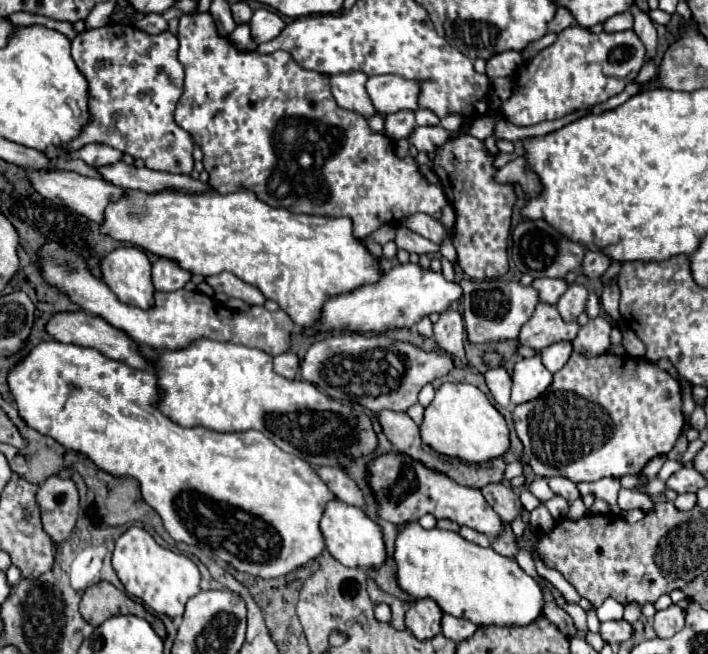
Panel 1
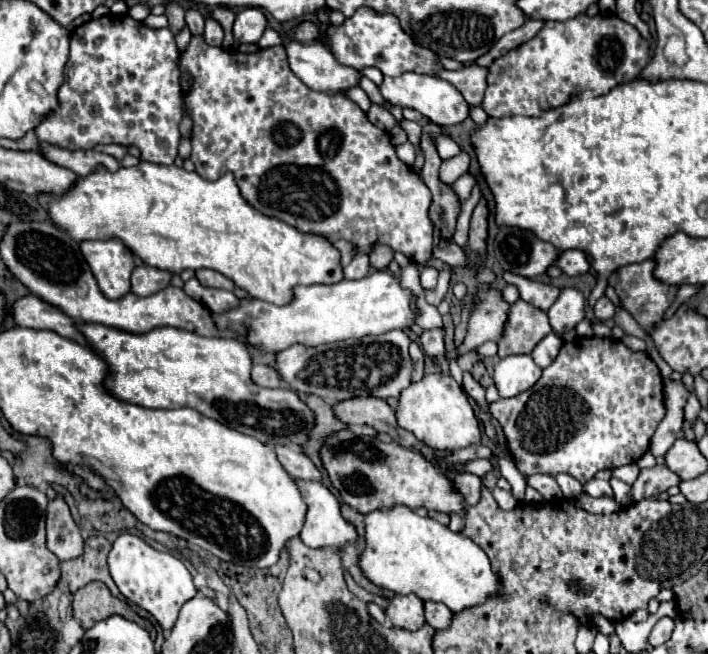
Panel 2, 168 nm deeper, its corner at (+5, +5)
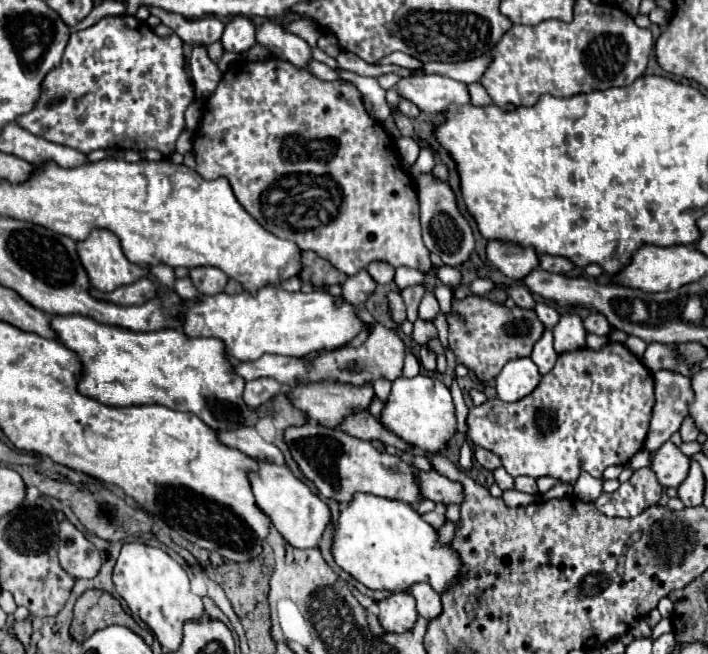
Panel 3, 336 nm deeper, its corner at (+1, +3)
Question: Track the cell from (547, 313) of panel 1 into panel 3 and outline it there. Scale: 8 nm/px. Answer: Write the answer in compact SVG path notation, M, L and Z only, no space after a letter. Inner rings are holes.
M474 294L462 300L452 298L452 312L446 314L446 322L448 340L456 356L456 364L462 364L472 370L480 382L496 378L506 362L530 356L532 346L540 340L544 332L544 326L534 310L522 310L518 306L510 310L502 304L494 304L488 298Z

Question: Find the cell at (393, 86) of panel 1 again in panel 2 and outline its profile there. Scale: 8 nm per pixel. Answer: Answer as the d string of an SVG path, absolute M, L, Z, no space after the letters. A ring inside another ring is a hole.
M406 72L398 78L386 76L378 88L380 88L380 94L384 96L384 100L390 102L392 106L418 110L420 114L424 114L428 120L432 120L436 124L452 126L452 124L460 124L468 118L468 110L470 110L468 102L460 94L460 90L456 90L450 82L446 82L442 78L432 78L432 76L416 74L416 72Z

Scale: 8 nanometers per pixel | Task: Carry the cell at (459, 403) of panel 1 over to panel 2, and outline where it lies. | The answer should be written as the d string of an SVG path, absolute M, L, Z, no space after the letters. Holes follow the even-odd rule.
M426 374L420 382L414 382L406 390L402 390L396 418L404 430L412 432L418 440L438 452L452 452L470 444L478 444L484 436L484 428L476 416L468 394L450 374Z

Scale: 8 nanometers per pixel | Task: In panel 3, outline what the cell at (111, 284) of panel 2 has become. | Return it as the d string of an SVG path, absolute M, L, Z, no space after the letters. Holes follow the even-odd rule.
M96 228L94 232L90 232L90 236L86 240L76 244L76 250L78 250L78 258L80 258L82 266L86 268L90 284L100 292L112 292L118 286L126 286L126 284L140 280L142 276L148 276L148 272L150 272L144 266L128 262L126 256L122 254L120 240L110 230L104 230L104 228Z

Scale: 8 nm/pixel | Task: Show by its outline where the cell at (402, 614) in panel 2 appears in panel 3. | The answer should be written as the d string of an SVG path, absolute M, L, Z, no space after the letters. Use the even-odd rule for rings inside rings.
M396 592L390 594L388 598L378 602L378 620L380 626L386 632L396 632L402 634L406 630L412 630L418 612L416 612L416 600L412 596L408 596L406 592Z

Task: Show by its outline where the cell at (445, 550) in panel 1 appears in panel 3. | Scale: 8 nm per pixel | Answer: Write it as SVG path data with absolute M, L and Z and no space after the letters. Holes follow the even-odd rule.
M354 494L348 504L340 508L340 516L334 522L334 536L332 536L332 556L336 564L348 572L352 578L362 582L372 590L390 590L390 592L404 592L410 584L428 582L436 592L444 592L460 574L460 558L452 552L450 546L440 546L436 530L422 520L422 516L410 506L402 504L400 500L386 500L374 494Z

